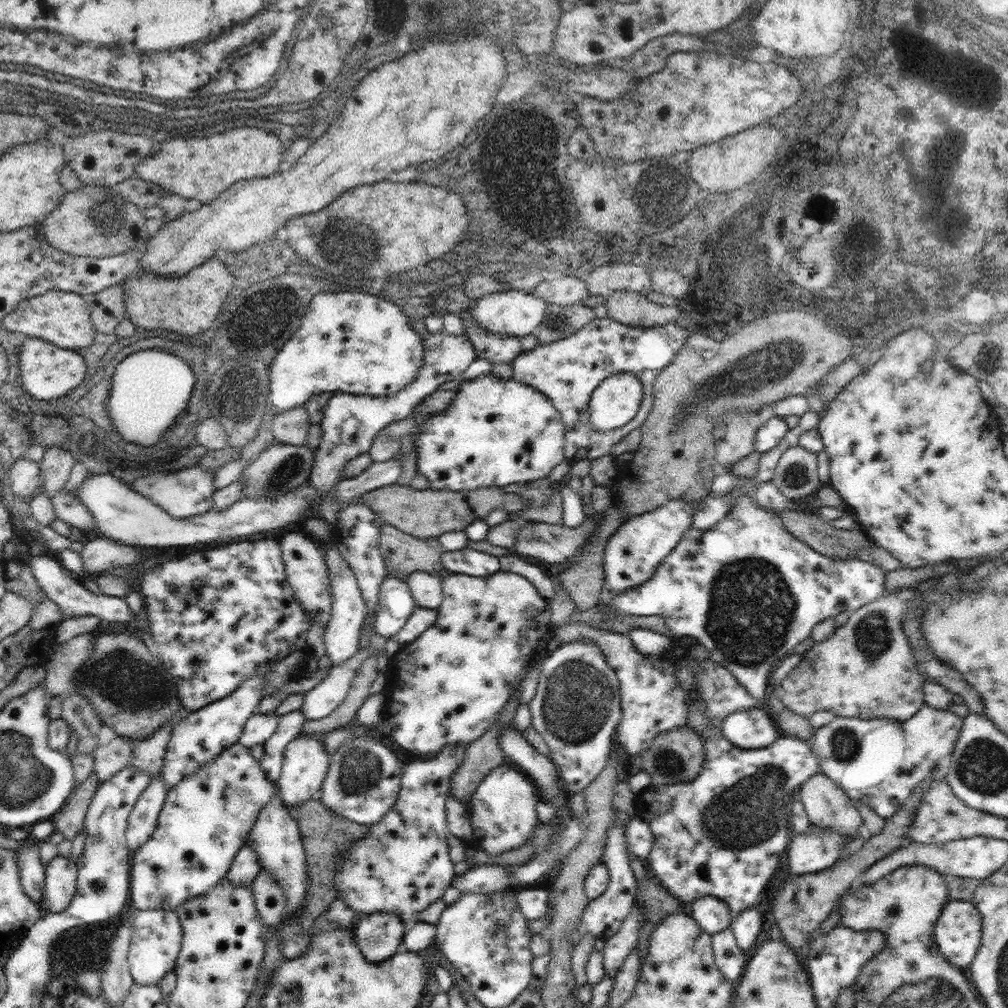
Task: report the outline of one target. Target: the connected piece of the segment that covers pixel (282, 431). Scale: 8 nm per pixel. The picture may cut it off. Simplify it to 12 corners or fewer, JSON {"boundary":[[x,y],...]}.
{"boundary":[[303,406],[275,414],[275,444],[303,446],[309,418]]}

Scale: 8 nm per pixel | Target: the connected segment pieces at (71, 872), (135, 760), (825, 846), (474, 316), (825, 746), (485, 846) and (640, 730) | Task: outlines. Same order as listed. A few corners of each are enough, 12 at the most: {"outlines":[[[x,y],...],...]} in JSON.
{"outlines":[[[55,856],[45,866],[41,916],[69,908],[77,888],[77,866]],[[173,726],[133,742],[127,766],[157,776]],[[811,828],[791,836],[789,880],[831,868],[845,842]],[[495,292],[469,312],[483,334],[523,340],[545,306],[527,292]],[[835,716],[819,772],[889,820],[953,752],[961,718]],[[489,770],[467,804],[467,848],[527,844],[543,796],[521,770]],[[555,626],[559,646],[597,644],[621,698],[617,738],[643,754],[685,728],[685,694],[665,656],[629,634]]]}

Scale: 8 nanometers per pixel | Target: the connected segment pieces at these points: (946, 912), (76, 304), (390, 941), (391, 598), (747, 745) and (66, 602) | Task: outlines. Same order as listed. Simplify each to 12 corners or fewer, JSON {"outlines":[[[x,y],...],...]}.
{"outlines":[[[949,900],[933,926],[939,952],[967,968],[981,946],[975,904]],[[49,290],[1,324],[83,352],[95,340],[85,296]],[[393,914],[357,918],[353,936],[363,960],[397,952],[405,924]],[[385,576],[375,632],[397,636],[417,604],[407,582]],[[759,706],[731,712],[721,732],[735,748],[769,746],[781,734]],[[57,560],[27,566],[63,620],[133,620],[125,598],[87,592]]]}

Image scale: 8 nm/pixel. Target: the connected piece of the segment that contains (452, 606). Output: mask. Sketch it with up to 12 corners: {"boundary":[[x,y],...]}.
{"boundary":[[513,572],[443,578],[385,666],[381,732],[469,746],[553,624]]}

